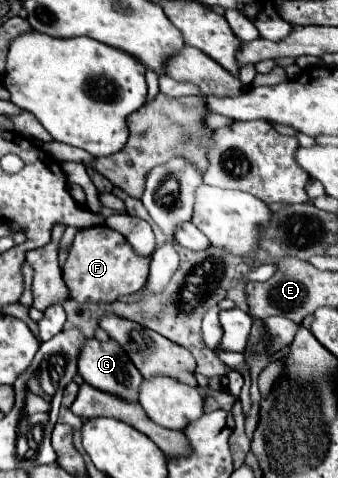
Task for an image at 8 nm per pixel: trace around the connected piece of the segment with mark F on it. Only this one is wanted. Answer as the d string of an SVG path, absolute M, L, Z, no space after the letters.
M107 226L79 230L63 270L63 280L71 290L71 298L77 302L115 302L121 296L139 292L145 286L147 276L149 258L137 256L131 244Z

